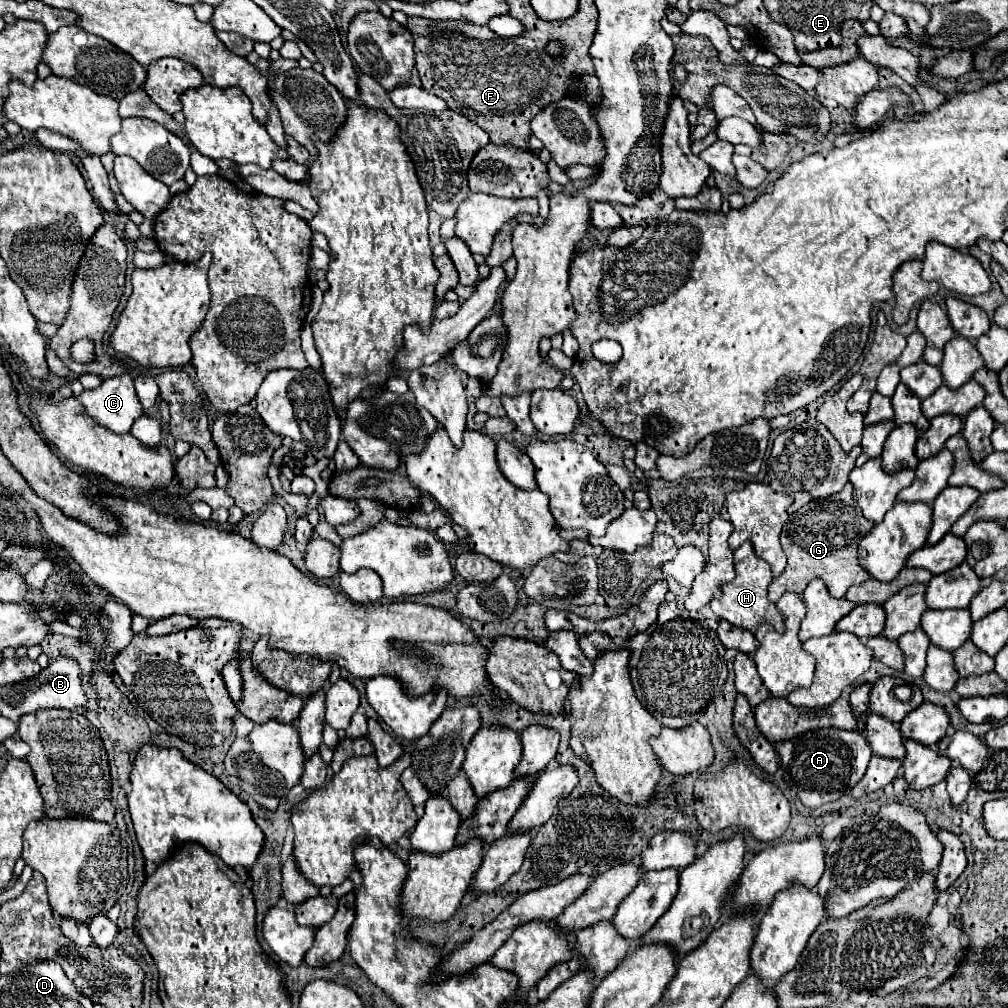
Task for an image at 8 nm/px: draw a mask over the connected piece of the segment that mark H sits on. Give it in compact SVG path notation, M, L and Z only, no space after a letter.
M743 544L739 550L735 550L733 554L735 560L735 580L723 586L723 596L711 602L711 610L719 616L725 618L729 624L745 628L749 632L755 632L761 624L771 624L775 628L777 634L781 634L783 628L783 620L779 616L779 610L775 608L775 604L771 604L767 600L767 586L773 580L773 574L769 570L769 566L765 564L765 560L757 558L751 544Z

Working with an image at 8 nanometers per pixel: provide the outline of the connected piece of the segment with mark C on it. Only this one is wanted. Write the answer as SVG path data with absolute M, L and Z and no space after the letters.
M129 374L103 380L101 386L93 390L87 388L73 398L85 408L83 416L93 418L99 426L115 434L129 432L133 422L143 416L143 408Z

